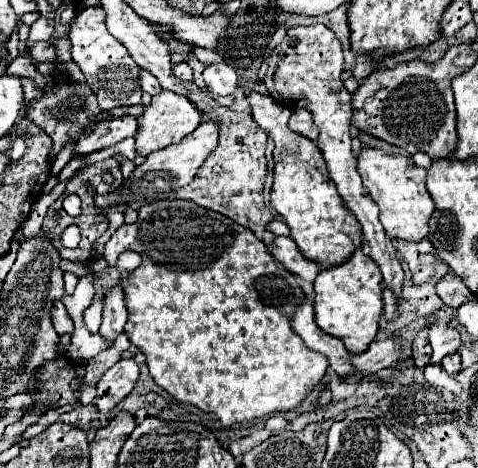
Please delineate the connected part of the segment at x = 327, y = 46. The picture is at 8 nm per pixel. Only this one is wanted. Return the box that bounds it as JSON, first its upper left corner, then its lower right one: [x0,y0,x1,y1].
[265,23,403,297]

